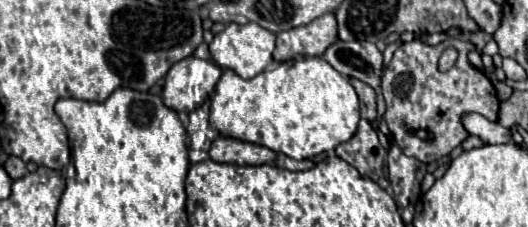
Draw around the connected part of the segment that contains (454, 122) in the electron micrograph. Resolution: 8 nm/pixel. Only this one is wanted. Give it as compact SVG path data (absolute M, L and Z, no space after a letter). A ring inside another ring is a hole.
M418 39L410 43L402 43L392 61L388 63L382 75L382 95L386 101L386 125L398 143L398 147L408 155L416 157L422 163L438 161L446 157L454 147L458 147L466 137L466 129L460 125L460 117L464 113L480 113L490 121L498 119L498 97L490 79L480 73L468 61L468 41L446 39L438 45L428 45ZM446 47L454 47L458 51L458 59L454 67L446 73L438 71L438 59ZM408 129L432 129L432 141L420 141L410 135Z

